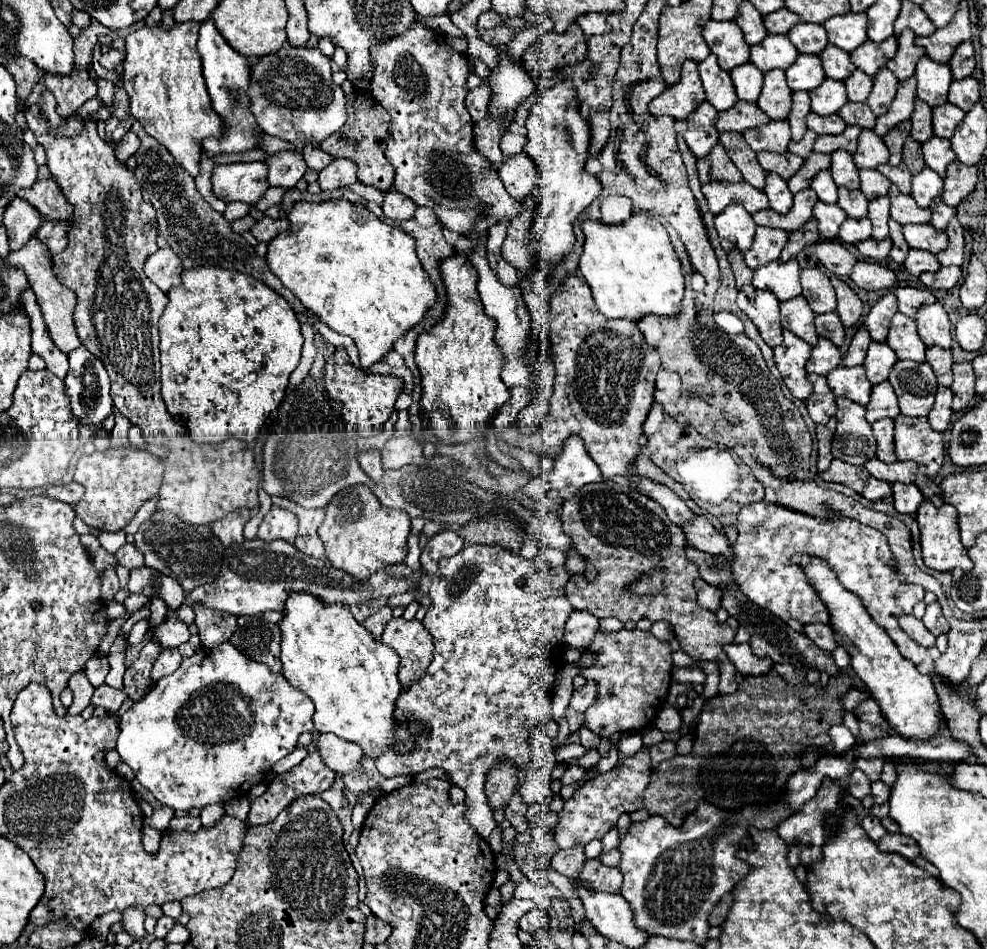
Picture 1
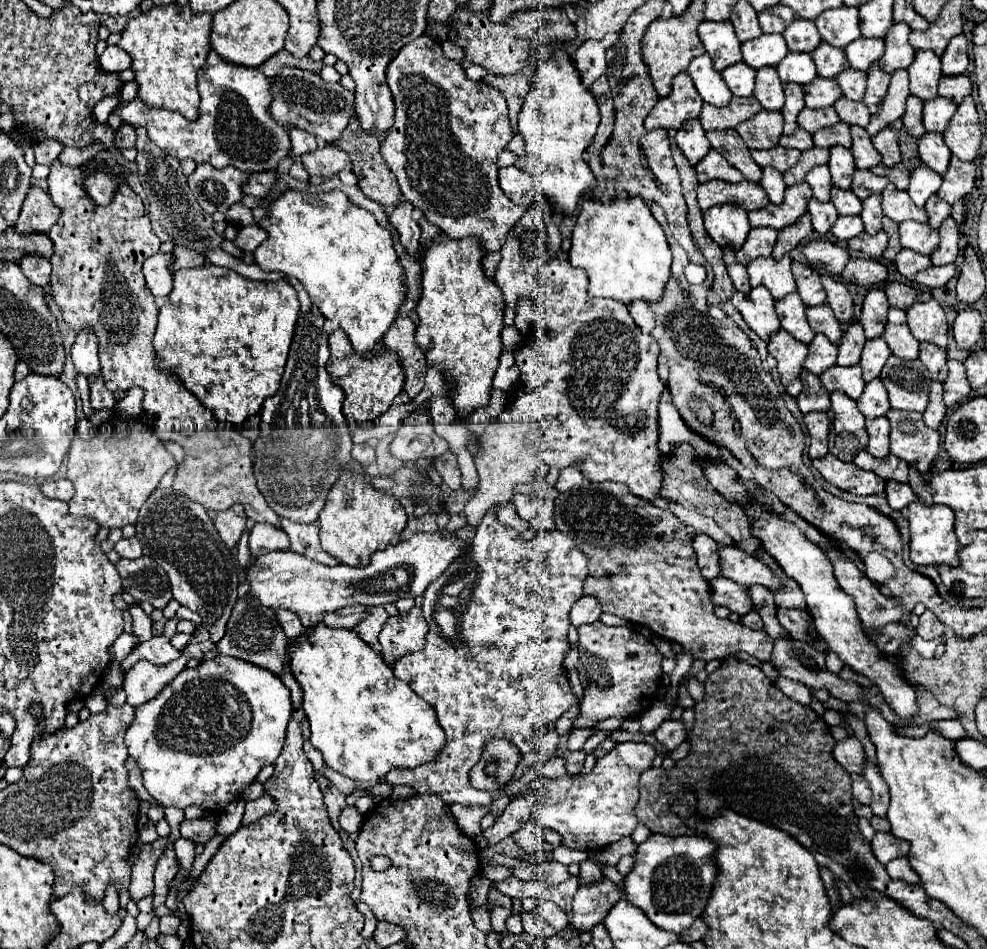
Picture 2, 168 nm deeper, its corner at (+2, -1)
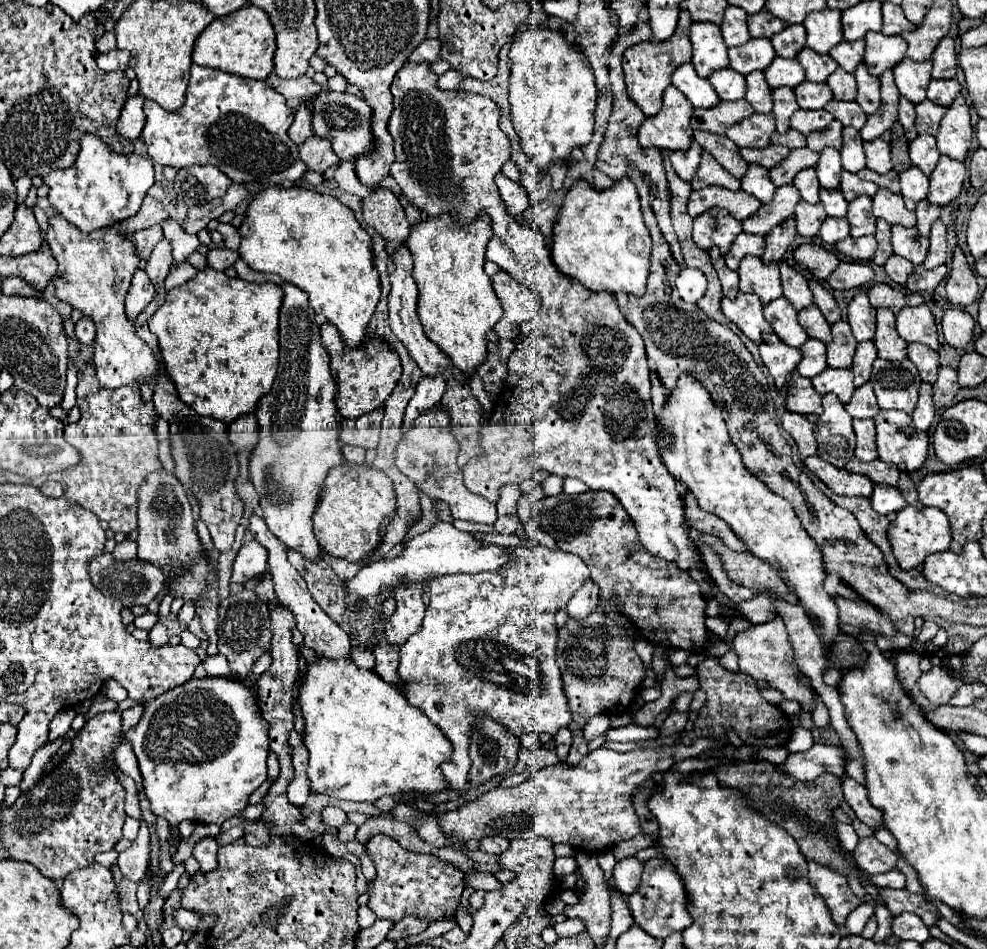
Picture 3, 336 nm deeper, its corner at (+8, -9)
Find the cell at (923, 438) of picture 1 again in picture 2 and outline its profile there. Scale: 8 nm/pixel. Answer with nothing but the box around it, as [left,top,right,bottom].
[890,410,940,474]

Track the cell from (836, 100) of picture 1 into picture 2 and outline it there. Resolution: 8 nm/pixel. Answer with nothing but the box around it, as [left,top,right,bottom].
[804,78,842,108]

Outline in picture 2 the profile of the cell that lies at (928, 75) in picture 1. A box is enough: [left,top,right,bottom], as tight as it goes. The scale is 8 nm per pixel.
[908,50,942,100]

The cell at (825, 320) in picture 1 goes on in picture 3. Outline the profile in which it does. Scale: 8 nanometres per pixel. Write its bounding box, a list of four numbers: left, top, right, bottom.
[798,304,832,342]

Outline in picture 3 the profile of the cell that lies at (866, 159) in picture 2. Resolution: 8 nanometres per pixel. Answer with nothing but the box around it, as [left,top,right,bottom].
[842,126,866,172]

